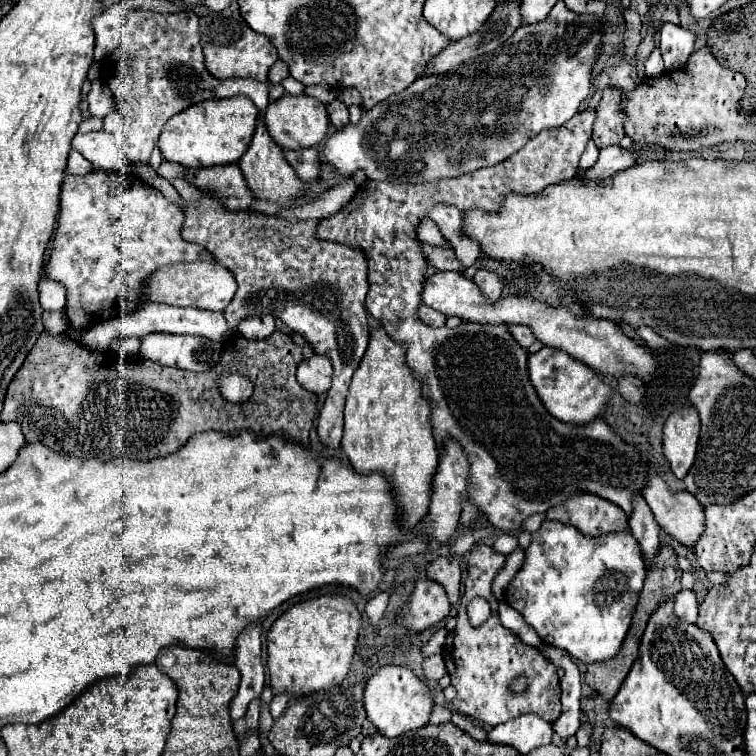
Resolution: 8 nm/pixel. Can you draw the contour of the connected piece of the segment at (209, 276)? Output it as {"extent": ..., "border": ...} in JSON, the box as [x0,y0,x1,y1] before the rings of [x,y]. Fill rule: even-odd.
{"extent":[146,263,236,311],"border":[[[178,263],[160,267],[146,285],[146,299],[176,307],[196,307],[196,309],[210,309],[210,311],[224,311],[234,297],[236,279],[230,271],[216,263]]]}

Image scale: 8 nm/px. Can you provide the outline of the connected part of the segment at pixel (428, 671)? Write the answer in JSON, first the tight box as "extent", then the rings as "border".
{"extent":[422,655,446,681],"border":[[[432,655],[432,657],[424,659],[424,663],[422,663],[422,671],[424,671],[424,677],[426,677],[426,679],[434,679],[434,681],[438,681],[438,679],[446,673],[446,665],[444,665],[442,655]]]}

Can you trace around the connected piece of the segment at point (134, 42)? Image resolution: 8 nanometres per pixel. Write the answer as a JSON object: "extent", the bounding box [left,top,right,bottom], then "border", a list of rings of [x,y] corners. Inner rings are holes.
{"extent":[104,9,270,163],"border":[[[144,9],[130,11],[126,29],[118,49],[104,61],[106,85],[114,91],[116,109],[124,117],[128,131],[126,159],[130,163],[146,163],[152,149],[158,143],[162,125],[176,113],[206,99],[224,99],[234,95],[246,95],[254,101],[258,111],[268,107],[270,83],[256,79],[226,79],[220,81],[204,67],[204,55],[200,47],[198,17],[192,11],[186,13],[154,13]]]}

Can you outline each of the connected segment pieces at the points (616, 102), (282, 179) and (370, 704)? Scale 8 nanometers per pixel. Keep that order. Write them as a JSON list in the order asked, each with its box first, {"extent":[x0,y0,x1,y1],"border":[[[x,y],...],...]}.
[{"extent":[592,88,626,149],"border":[[[606,88],[602,93],[600,105],[596,109],[596,121],[594,121],[594,131],[592,139],[598,149],[610,147],[610,145],[620,145],[624,133],[624,123],[626,123],[626,113],[622,111],[622,91],[618,89]]]},{"extent":[238,119,326,201],"border":[[[262,119],[256,121],[256,131],[254,131],[254,137],[252,137],[252,143],[248,147],[248,151],[242,155],[242,159],[238,161],[242,173],[246,175],[246,181],[252,189],[252,193],[256,195],[256,199],[266,199],[266,201],[286,201],[288,197],[294,197],[294,195],[302,195],[302,193],[308,193],[308,199],[316,199],[324,189],[326,185],[324,183],[304,183],[296,177],[292,165],[286,161],[284,157],[284,151],[270,139],[268,131],[266,131],[266,125]]]},{"extent":[364,665,434,737],"border":[[[384,665],[374,675],[370,675],[364,687],[364,709],[366,709],[368,721],[372,721],[378,733],[386,737],[398,737],[406,731],[424,727],[428,723],[432,705],[434,701],[432,701],[430,689],[408,667]]]}]

